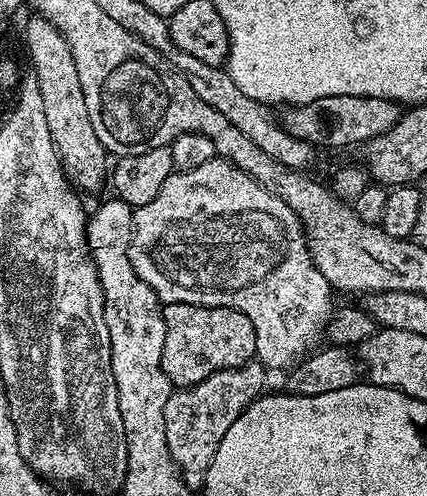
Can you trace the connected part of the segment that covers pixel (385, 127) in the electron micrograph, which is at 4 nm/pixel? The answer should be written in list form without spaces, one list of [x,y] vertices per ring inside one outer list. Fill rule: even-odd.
[[[322,96],[298,106],[288,106],[282,114],[286,132],[298,136],[317,148],[333,146],[340,150],[343,146],[359,147],[382,132],[390,132],[402,115],[402,106],[390,98],[378,96]]]

